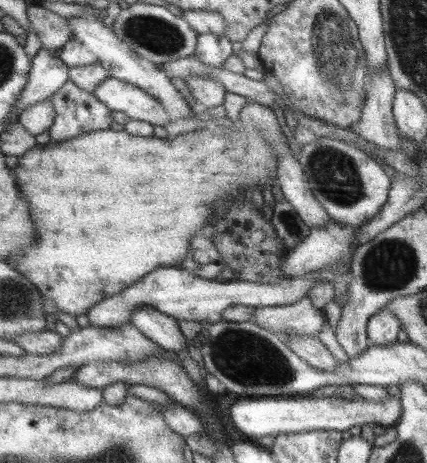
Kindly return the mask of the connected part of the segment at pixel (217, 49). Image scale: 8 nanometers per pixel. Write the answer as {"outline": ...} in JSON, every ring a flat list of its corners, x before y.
{"outline":[[197,34,193,56,201,60,207,68,223,68,227,56,231,56,231,41,223,35]]}

